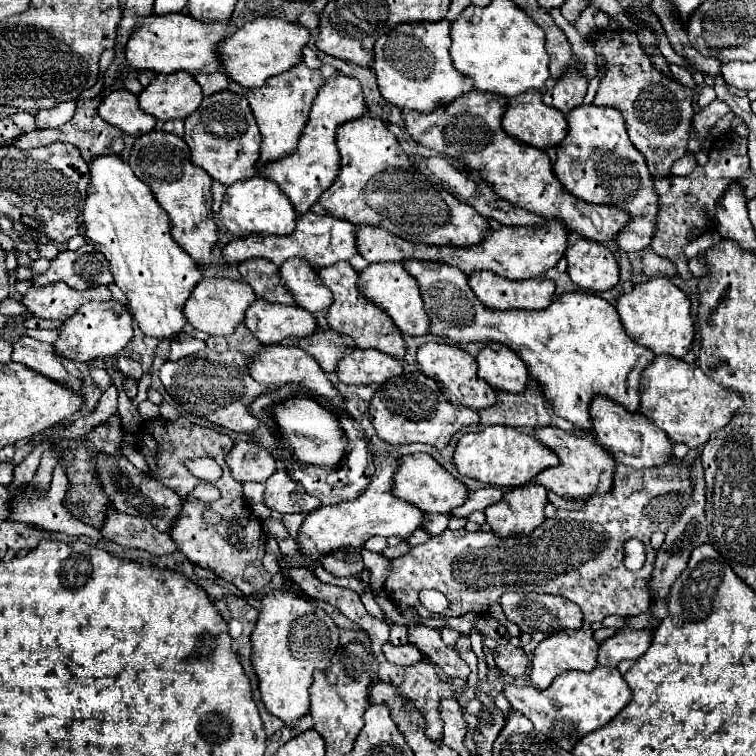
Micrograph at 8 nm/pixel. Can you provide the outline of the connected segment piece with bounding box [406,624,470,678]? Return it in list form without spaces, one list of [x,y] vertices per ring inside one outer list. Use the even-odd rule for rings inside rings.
[[[412,624],[406,626],[408,640],[420,648],[422,654],[426,654],[446,676],[452,678],[468,678],[470,666],[458,656],[458,652],[444,644],[440,634],[424,624]]]

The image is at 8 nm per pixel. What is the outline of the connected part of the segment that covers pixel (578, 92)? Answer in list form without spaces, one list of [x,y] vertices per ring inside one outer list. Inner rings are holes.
[[[574,58],[572,64],[566,68],[566,72],[562,72],[562,76],[556,78],[554,86],[546,88],[546,94],[544,94],[546,104],[568,114],[572,108],[576,108],[584,102],[588,78],[580,70],[580,66],[584,66],[584,64],[578,58]]]

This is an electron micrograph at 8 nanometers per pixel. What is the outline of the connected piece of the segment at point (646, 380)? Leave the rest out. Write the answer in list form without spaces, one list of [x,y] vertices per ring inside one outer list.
[[[656,356],[646,372],[642,372],[640,412],[660,426],[672,442],[684,442],[690,448],[700,448],[712,432],[732,420],[738,408],[742,408],[742,396],[736,390],[722,388],[696,364],[688,364],[682,358]]]

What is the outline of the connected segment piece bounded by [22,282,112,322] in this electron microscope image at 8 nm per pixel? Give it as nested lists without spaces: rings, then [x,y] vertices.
[[[52,282],[42,288],[30,288],[22,300],[34,316],[48,320],[68,320],[76,310],[90,300],[108,300],[112,294],[108,286],[90,286],[86,290],[74,290],[64,282]]]

